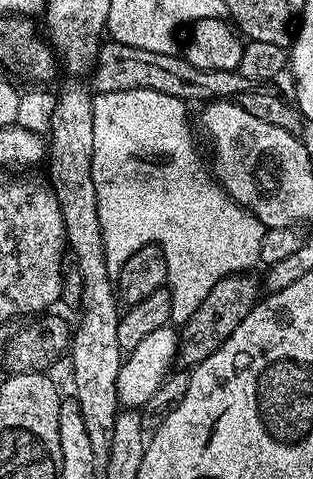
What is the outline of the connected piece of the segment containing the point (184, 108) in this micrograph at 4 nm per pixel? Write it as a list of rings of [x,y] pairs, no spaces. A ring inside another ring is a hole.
[[[123,90],[122,92],[106,92],[96,94],[92,100],[92,116],[94,118],[94,156],[92,157],[92,175],[94,176],[94,192],[98,196],[98,224],[102,228],[102,240],[104,241],[104,251],[106,252],[106,264],[109,270],[119,272],[122,264],[134,256],[143,246],[159,246],[166,260],[168,269],[167,289],[170,291],[172,299],[171,321],[182,324],[198,312],[202,300],[206,300],[206,295],[218,280],[222,280],[231,274],[242,274],[251,271],[252,265],[260,258],[260,249],[264,246],[264,234],[266,228],[258,220],[258,216],[251,214],[245,207],[233,202],[224,192],[224,187],[210,176],[209,171],[200,163],[200,158],[196,155],[196,150],[192,147],[192,130],[188,127],[189,107],[180,98],[166,96],[166,92],[154,92],[153,90]]]

